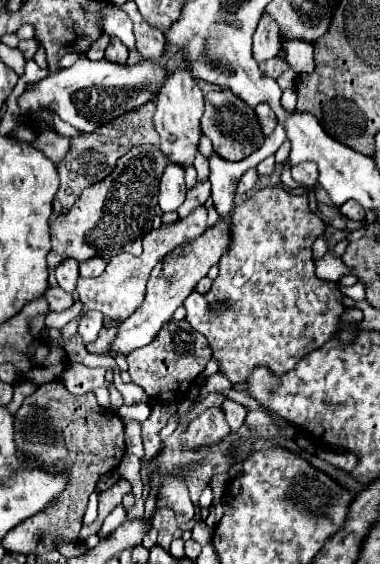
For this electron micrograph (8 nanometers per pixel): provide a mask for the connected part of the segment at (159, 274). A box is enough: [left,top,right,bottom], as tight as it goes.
[108,219,230,357]

